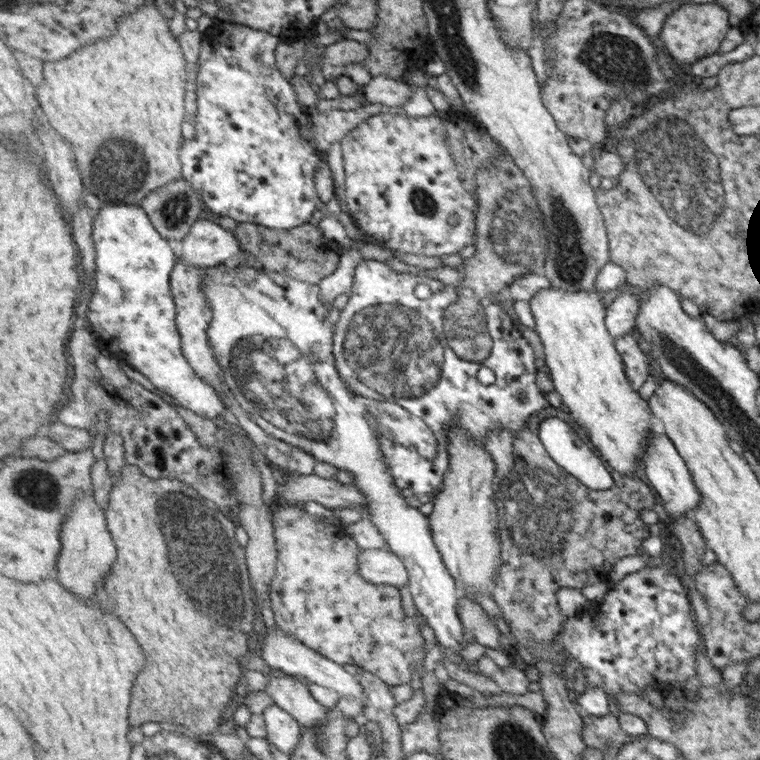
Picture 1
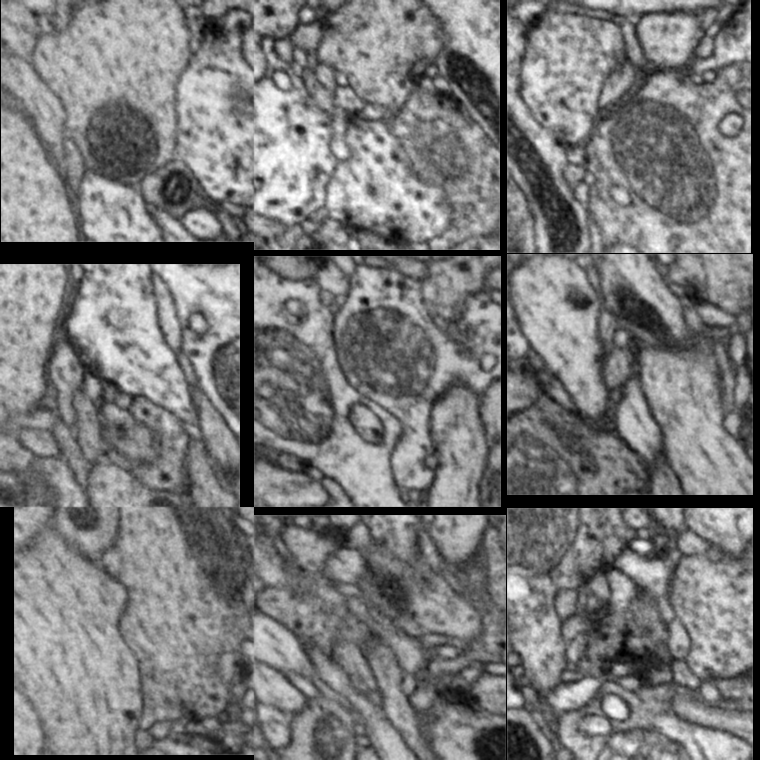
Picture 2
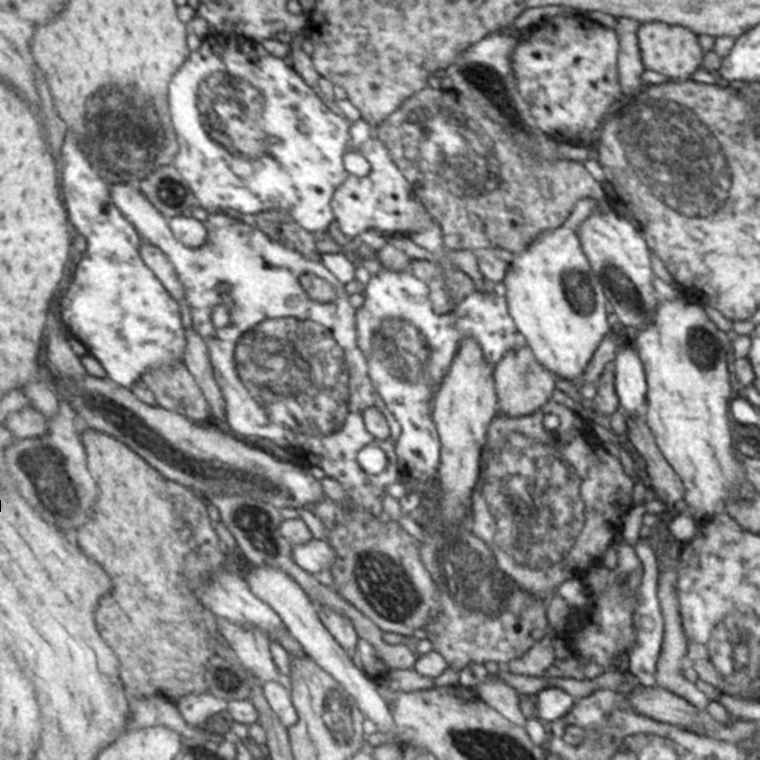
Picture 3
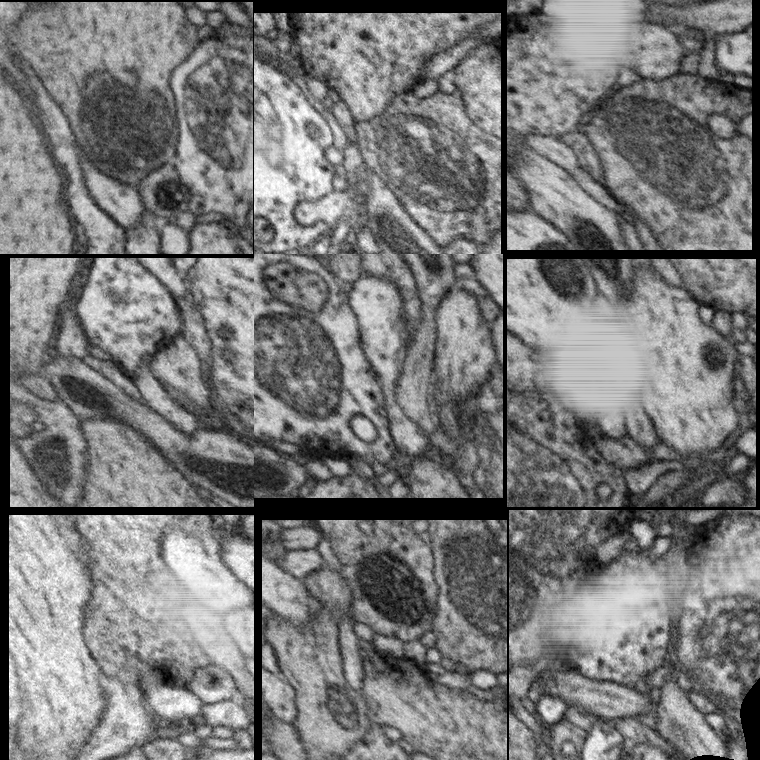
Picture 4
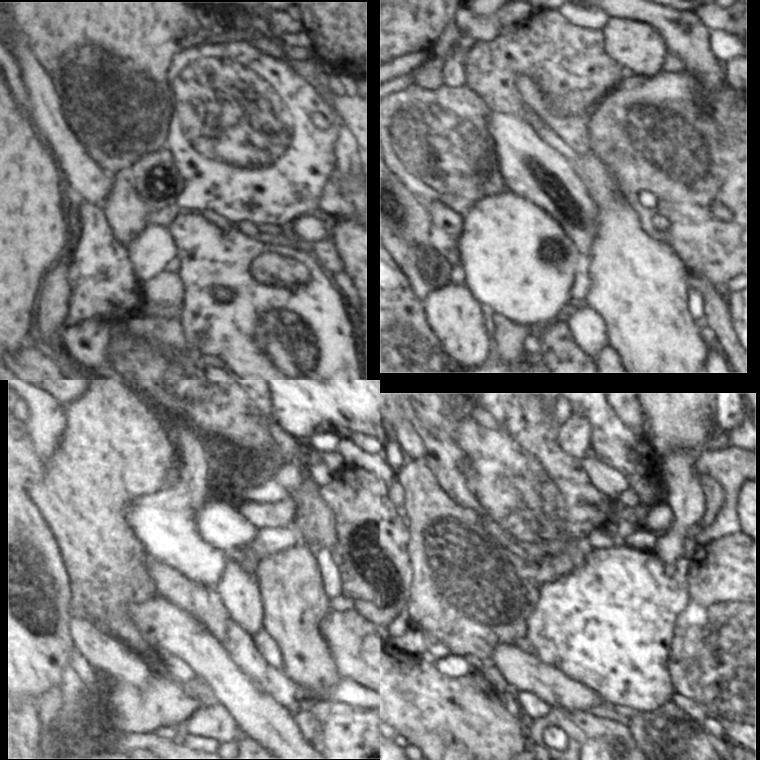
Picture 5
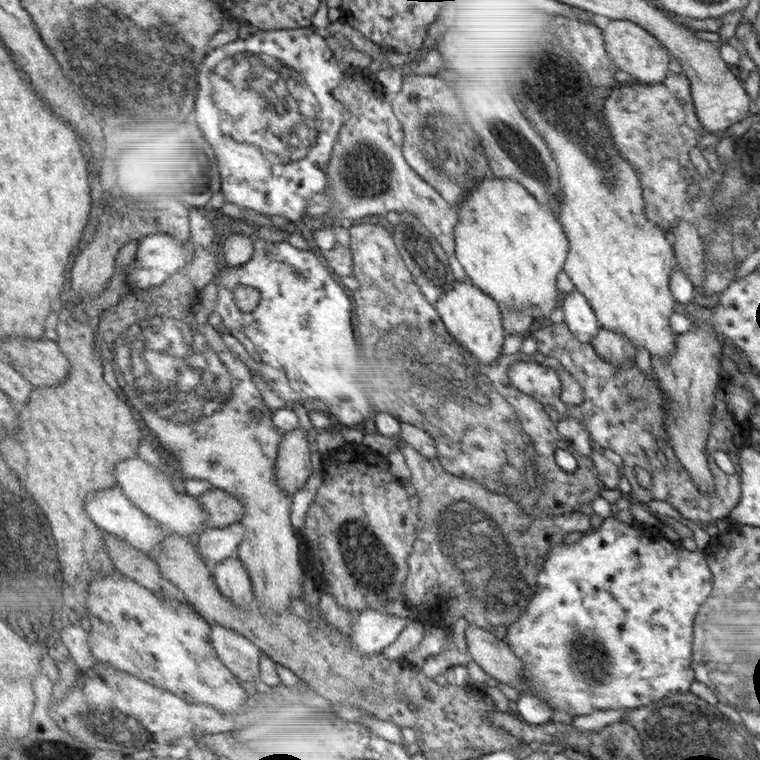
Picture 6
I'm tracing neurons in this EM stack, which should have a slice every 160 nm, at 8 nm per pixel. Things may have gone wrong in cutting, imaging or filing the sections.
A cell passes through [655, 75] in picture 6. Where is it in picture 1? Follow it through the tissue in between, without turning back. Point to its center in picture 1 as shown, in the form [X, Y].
[694, 31]

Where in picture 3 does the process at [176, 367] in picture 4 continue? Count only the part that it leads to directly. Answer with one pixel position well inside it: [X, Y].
[174, 386]

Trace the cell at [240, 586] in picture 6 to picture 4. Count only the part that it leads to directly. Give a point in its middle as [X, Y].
[247, 625]

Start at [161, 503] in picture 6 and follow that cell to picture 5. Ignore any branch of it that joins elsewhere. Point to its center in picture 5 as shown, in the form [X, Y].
[228, 529]

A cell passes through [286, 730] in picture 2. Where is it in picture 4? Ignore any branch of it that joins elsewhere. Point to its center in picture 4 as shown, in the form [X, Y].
[281, 697]

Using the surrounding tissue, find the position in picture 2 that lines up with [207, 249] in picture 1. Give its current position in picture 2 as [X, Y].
[208, 237]

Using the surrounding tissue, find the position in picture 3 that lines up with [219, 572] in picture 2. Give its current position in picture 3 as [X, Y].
[210, 580]

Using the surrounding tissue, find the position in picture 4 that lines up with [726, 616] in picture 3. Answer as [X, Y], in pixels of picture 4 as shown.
[725, 618]

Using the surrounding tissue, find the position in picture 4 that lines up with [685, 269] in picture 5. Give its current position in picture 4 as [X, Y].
[698, 288]

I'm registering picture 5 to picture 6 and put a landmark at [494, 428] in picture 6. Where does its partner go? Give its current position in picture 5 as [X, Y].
[484, 442]

